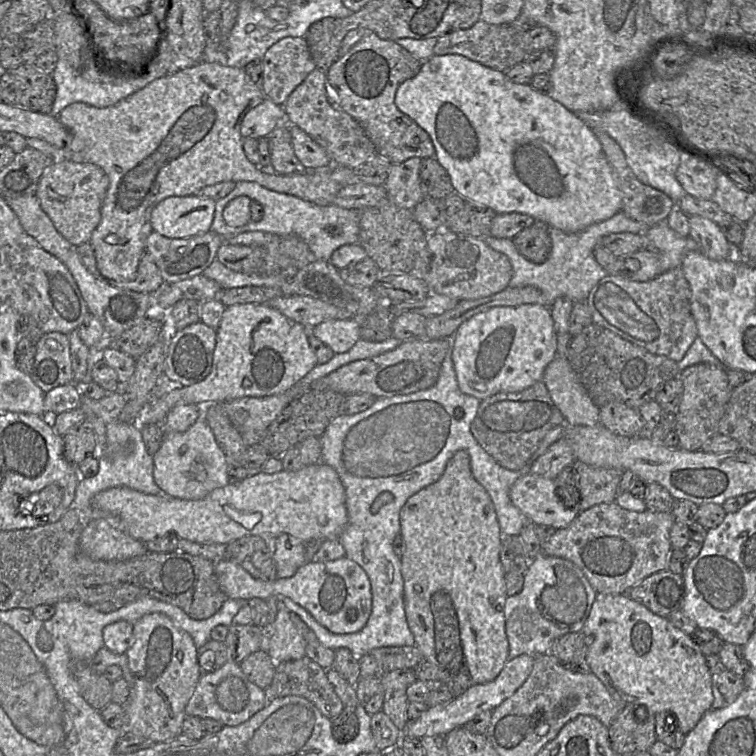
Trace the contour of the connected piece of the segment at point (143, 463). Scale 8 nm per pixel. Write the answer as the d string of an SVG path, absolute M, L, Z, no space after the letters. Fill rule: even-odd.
M119 420L106 425L105 444L98 452L99 469L95 476L81 478L76 487L73 507L84 517L84 528L94 520L94 509L91 499L99 492L125 486L133 490L149 494L163 495L154 480L154 459L146 450L139 424L126 424Z

